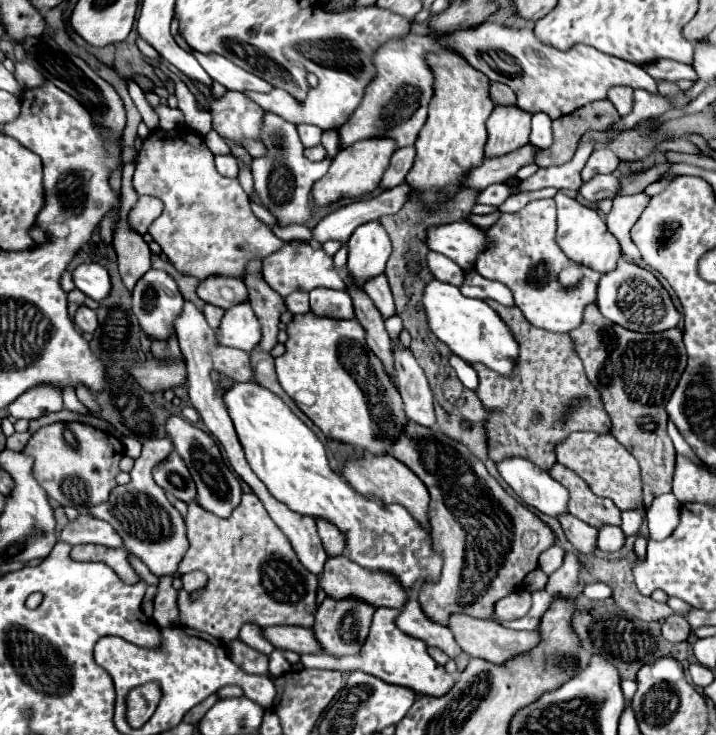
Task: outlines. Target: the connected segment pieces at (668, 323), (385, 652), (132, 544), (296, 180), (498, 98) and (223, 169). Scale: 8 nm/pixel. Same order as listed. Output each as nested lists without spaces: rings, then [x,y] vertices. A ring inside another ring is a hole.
[[[618,259],[616,269],[608,271],[602,275],[598,283],[598,299],[596,305],[604,317],[610,321],[630,329],[630,331],[640,331],[640,333],[658,333],[666,331],[678,325],[680,313],[676,311],[668,291],[660,285],[660,281],[654,277],[652,271],[634,265],[626,259]]]
[[[376,609],[370,635],[366,639],[366,645],[362,647],[362,653],[358,657],[344,657],[336,659],[326,653],[316,653],[316,655],[300,655],[300,663],[304,667],[314,667],[314,669],[336,669],[336,671],[364,671],[370,673],[390,685],[400,685],[408,687],[418,695],[428,695],[428,697],[442,697],[450,693],[450,689],[456,685],[454,675],[450,675],[442,665],[438,665],[426,651],[426,643],[418,641],[406,633],[402,633],[394,625],[394,617],[398,615],[398,609]]]
[[[154,439],[144,441],[142,455],[136,459],[130,475],[132,481],[128,485],[116,487],[110,493],[110,499],[90,507],[90,513],[94,517],[102,517],[108,521],[118,535],[124,539],[124,547],[136,555],[154,575],[174,575],[176,573],[176,559],[182,559],[182,555],[188,549],[188,537],[186,537],[186,523],[184,517],[172,507],[172,503],[166,499],[164,491],[154,483],[152,469],[168,457],[172,451],[170,439]]]
[[[266,111],[262,119],[260,139],[264,139],[266,155],[252,159],[252,175],[254,175],[254,189],[262,201],[262,205],[278,219],[278,223],[294,225],[306,223],[310,219],[310,191],[312,185],[328,171],[330,159],[326,157],[320,163],[312,163],[304,157],[304,145],[298,137],[296,125],[284,121],[276,113]]]
[[[492,83],[492,99],[500,105],[504,105],[504,103],[514,103],[516,101],[516,97],[514,97],[514,91],[510,91],[510,89],[506,89],[504,85],[498,85],[498,83]]]
[[[228,153],[228,155],[216,155],[214,161],[216,161],[218,173],[222,173],[224,177],[236,177],[236,169],[238,167],[236,167],[236,157],[232,153]]]

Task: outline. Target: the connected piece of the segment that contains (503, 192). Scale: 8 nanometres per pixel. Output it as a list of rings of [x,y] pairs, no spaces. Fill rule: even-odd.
[[[500,183],[500,185],[490,185],[488,189],[484,189],[482,193],[478,193],[476,197],[476,203],[482,203],[482,205],[494,205],[494,207],[500,207],[504,203],[504,199],[510,197],[510,187]]]

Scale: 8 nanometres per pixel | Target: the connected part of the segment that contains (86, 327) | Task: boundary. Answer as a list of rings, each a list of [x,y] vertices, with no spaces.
[[[80,305],[76,315],[74,315],[74,321],[76,325],[80,327],[80,331],[86,331],[86,333],[94,333],[98,323],[96,323],[96,313],[92,309],[88,309],[86,305]]]

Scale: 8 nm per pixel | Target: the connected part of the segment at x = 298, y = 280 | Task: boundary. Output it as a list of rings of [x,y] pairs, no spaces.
[[[290,241],[282,249],[274,251],[264,259],[264,277],[266,283],[280,295],[286,297],[292,291],[312,291],[316,287],[332,287],[342,289],[342,273],[334,267],[332,257],[326,255],[322,249],[312,249],[308,243]]]

